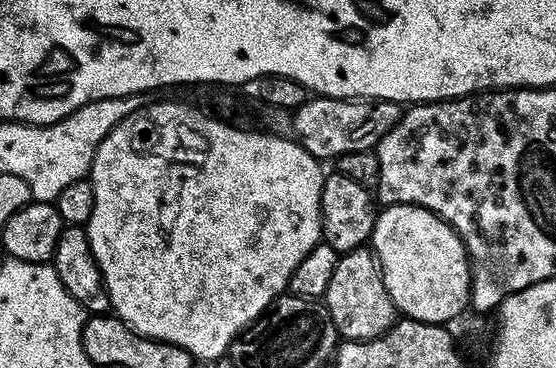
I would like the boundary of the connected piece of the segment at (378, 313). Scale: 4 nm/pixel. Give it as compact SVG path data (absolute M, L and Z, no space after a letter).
M366 246L339 255L332 282L328 282L324 303L330 321L334 323L335 333L343 341L375 340L376 337L383 336L400 316L388 294L388 286L384 286L382 265Z

